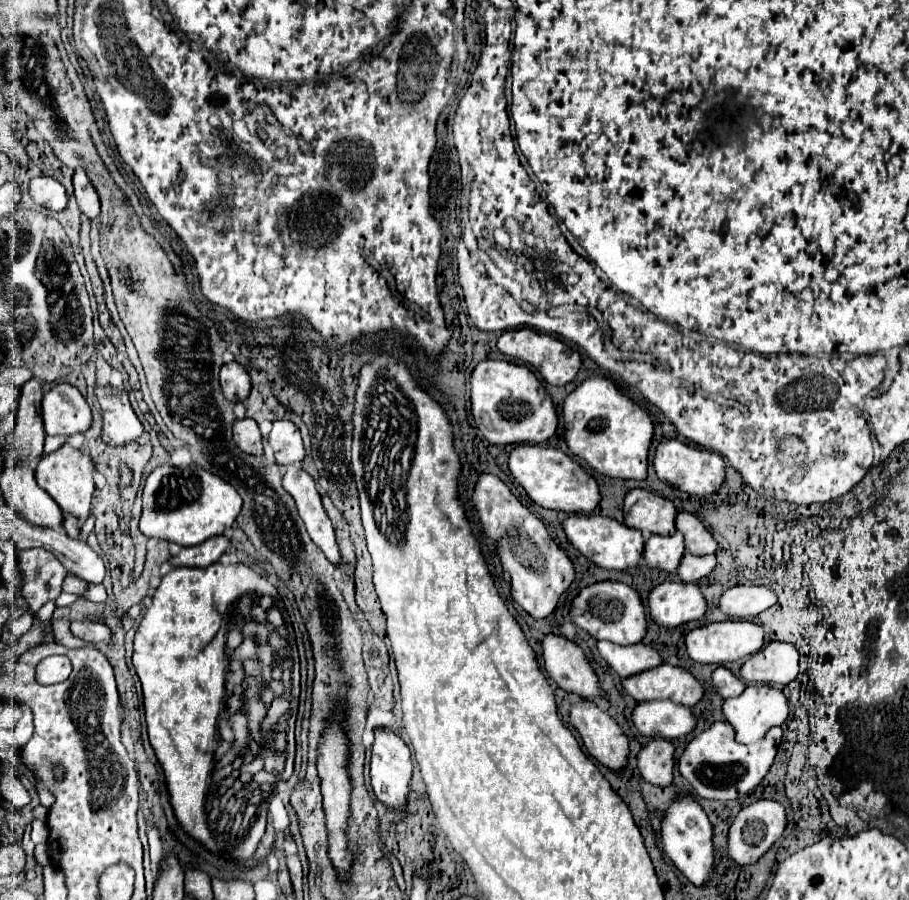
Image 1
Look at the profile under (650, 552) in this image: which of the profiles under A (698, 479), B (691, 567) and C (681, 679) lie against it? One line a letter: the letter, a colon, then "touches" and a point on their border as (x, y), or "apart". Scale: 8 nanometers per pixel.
A: apart
B: touches (678, 564)
C: apart

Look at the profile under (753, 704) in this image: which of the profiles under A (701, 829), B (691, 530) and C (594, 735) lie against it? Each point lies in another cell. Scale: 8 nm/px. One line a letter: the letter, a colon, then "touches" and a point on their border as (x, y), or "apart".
A: apart
B: apart
C: apart

